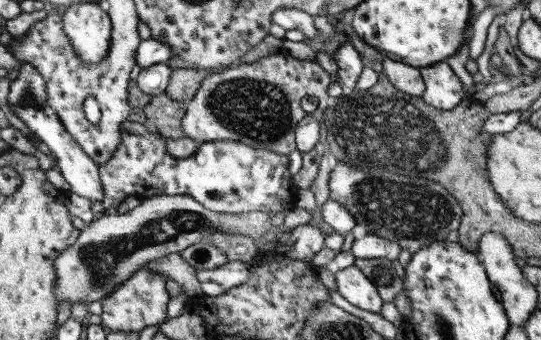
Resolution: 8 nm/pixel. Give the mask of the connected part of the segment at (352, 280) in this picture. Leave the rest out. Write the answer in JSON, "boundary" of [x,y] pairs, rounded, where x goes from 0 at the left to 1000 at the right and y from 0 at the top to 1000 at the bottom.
{"boundary":[[[651,776],[632,797],[617,803],[617,829],[621,856],[647,897],[684,915],[684,921],[702,921],[706,885],[695,844],[662,794],[662,785]]]}

